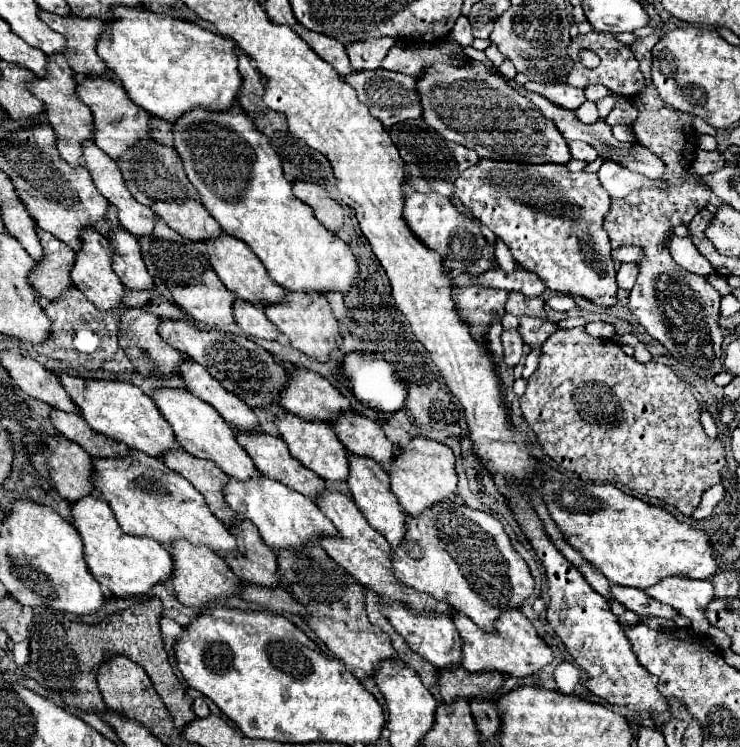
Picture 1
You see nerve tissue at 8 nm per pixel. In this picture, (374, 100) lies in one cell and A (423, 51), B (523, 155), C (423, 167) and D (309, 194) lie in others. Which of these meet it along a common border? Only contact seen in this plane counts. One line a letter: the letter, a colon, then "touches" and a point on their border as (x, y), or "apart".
A: touches (398, 72)
B: touches (418, 97)
C: touches (403, 120)
D: apart

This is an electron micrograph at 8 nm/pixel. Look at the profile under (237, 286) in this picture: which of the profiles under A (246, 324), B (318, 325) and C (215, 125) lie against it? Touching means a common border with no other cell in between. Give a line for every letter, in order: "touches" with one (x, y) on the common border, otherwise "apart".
A: touches (250, 302)
B: touches (276, 302)
C: touches (258, 259)

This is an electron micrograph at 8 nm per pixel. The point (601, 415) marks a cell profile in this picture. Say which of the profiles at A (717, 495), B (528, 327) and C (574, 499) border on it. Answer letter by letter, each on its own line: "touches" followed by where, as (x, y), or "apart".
A: touches (701, 497)
B: touches (548, 336)
C: touches (586, 480)

